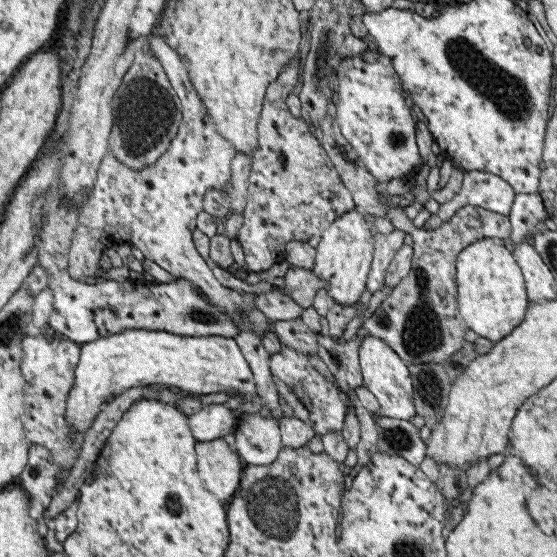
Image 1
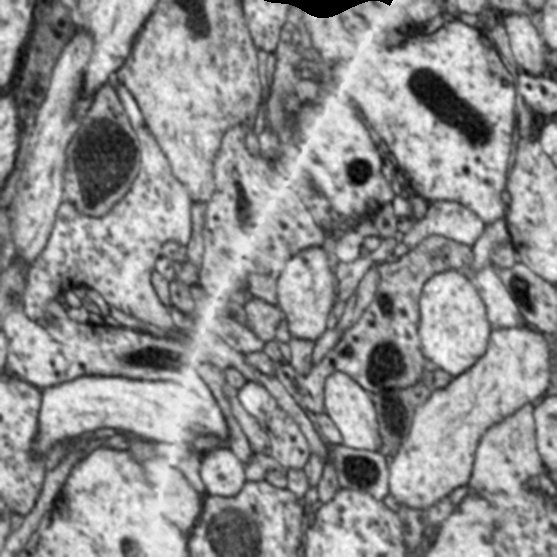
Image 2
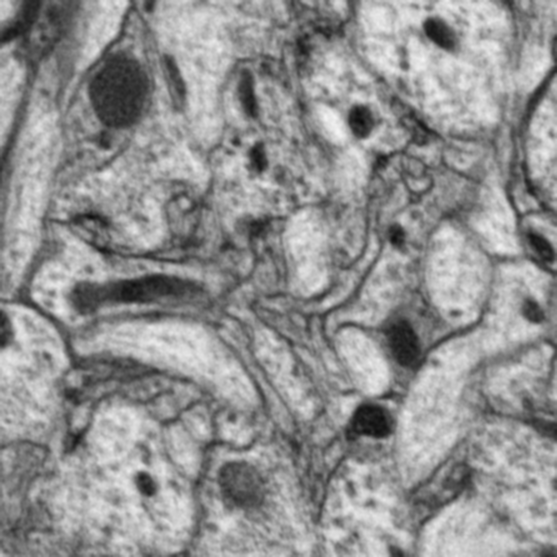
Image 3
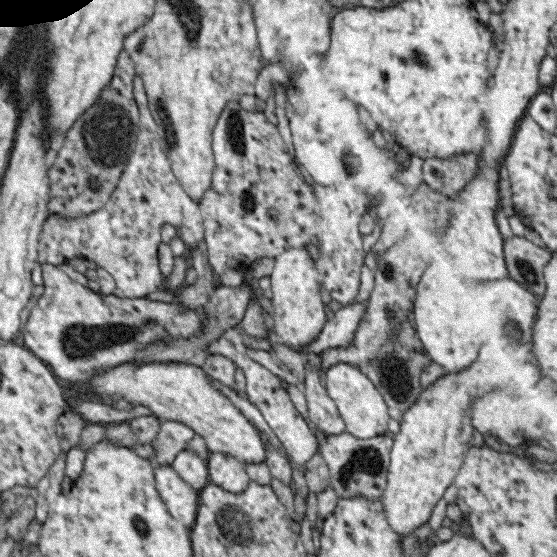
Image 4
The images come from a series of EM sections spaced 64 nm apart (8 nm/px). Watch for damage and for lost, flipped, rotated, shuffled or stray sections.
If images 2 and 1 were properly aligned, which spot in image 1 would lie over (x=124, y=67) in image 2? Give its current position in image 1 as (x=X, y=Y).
(x=160, y=24)

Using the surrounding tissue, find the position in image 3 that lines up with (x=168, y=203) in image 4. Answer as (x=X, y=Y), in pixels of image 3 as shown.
(x=174, y=161)

